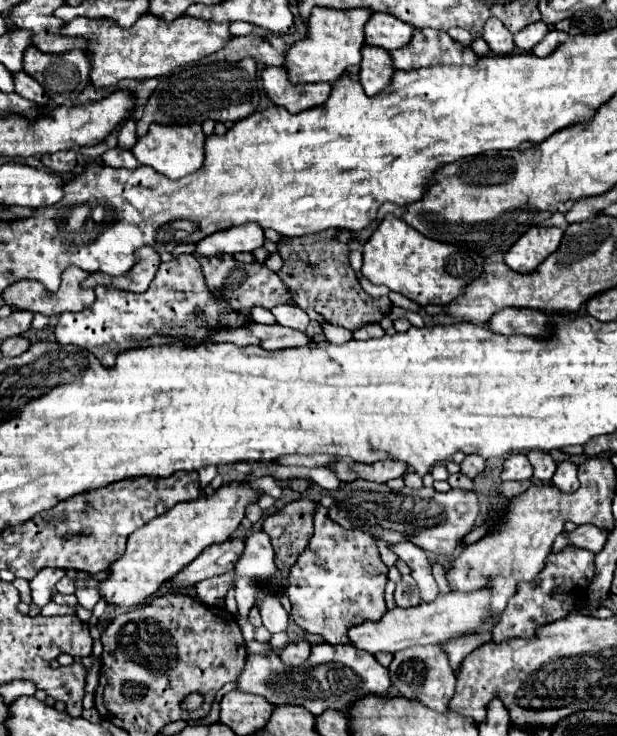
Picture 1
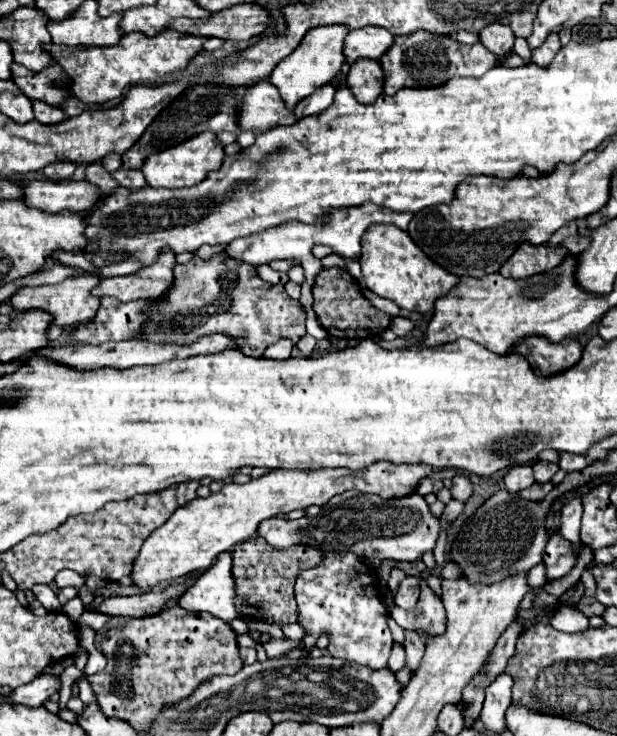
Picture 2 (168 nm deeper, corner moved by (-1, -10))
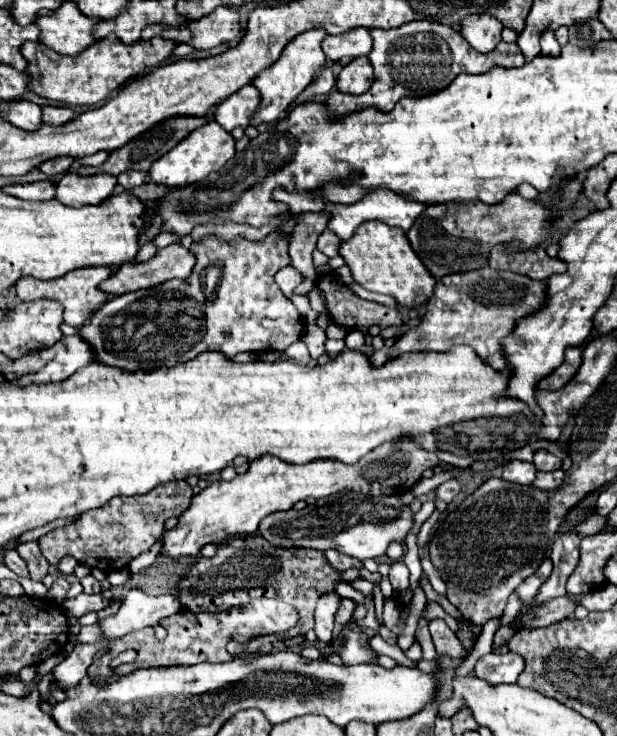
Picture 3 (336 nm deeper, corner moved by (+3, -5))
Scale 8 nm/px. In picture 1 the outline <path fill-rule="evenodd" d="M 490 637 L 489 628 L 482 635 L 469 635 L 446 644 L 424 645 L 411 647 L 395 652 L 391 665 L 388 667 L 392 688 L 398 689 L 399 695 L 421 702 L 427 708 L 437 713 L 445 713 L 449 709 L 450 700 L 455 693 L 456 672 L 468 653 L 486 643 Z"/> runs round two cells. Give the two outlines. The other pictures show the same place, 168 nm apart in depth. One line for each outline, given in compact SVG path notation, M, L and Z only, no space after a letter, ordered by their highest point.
M486 628L482 635L469 635L462 638L455 638L455 640L447 641L443 644L443 650L448 656L451 669L456 673L461 667L461 663L468 653L478 648L482 643L486 643L490 637L489 628Z
M435 643L395 652L388 671L392 688L398 689L400 696L417 700L437 713L448 711L450 700L455 693L456 673L451 669L442 645Z

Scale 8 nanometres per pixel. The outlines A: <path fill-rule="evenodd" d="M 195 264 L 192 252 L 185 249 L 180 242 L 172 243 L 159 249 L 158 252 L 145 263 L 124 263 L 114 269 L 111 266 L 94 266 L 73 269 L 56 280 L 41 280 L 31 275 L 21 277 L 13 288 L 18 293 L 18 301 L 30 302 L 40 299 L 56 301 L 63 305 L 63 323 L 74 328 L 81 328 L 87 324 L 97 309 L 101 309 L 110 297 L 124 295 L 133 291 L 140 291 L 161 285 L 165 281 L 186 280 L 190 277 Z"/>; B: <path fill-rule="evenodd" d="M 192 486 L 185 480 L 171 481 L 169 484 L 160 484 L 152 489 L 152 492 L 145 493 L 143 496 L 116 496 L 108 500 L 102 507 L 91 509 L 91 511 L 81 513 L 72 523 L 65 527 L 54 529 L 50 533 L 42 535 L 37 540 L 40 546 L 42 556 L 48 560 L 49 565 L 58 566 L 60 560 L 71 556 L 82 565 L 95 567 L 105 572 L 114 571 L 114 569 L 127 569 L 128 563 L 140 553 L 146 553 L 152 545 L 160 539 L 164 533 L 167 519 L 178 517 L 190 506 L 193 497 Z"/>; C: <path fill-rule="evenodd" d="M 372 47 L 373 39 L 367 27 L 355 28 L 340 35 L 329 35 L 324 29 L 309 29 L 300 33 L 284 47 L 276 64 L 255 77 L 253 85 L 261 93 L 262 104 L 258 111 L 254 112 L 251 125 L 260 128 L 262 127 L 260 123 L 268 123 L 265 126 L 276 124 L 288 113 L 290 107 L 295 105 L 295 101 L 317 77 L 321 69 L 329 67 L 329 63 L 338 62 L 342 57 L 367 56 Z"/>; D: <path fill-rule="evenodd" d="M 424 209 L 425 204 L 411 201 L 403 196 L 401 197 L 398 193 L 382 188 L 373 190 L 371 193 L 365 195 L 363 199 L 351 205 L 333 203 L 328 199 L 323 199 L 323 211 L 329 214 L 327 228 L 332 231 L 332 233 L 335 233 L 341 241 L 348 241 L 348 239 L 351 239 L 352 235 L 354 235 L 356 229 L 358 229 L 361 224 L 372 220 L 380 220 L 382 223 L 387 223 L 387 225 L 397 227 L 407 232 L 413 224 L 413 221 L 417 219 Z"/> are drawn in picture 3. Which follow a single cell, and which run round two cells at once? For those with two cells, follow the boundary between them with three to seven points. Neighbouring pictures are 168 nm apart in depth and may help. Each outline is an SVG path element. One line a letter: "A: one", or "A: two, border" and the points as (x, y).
A: two, border (114, 269), (98, 285), (110, 296)
B: one
C: two, border (328, 34), (322, 42), (322, 49), (328, 63)
D: one

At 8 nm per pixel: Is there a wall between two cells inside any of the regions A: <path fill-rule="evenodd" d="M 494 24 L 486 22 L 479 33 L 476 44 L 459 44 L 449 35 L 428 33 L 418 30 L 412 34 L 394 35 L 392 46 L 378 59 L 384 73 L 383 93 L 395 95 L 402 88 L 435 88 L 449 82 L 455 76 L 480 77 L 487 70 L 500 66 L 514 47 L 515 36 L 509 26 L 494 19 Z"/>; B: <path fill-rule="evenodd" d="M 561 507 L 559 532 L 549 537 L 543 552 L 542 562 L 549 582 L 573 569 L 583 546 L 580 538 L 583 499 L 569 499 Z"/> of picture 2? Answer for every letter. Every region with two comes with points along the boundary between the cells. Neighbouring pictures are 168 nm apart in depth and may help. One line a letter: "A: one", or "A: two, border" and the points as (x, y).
A: two, border (479, 42), (497, 55), (507, 55)
B: two, border (558, 533), (571, 545), (571, 548), (577, 554)

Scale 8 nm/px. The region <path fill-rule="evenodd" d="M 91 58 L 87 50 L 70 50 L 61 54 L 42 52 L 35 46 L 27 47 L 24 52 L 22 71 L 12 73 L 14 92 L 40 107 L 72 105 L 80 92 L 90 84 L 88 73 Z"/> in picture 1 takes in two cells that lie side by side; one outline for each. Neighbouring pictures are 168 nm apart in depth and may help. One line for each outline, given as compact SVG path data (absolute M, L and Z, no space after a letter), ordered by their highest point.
M35 46L27 47L24 52L22 72L35 78L46 97L50 98L51 106L69 106L72 105L80 92L90 84L88 73L91 70L91 58L87 50L70 50L70 52L62 52L61 54L52 54L50 52L42 52Z
M26 72L12 73L14 81L14 92L23 96L23 99L30 100L40 107L49 105L50 98L46 97L46 92L43 91L41 84L35 78L26 74Z

